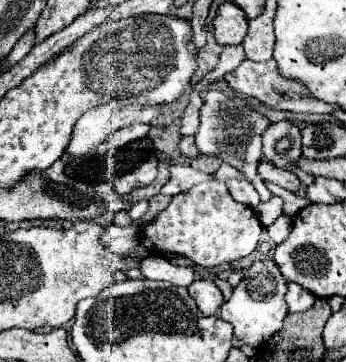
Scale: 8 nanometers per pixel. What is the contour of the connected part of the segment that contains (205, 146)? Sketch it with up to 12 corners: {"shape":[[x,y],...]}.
{"shape":[[207,89],[199,153],[227,161],[259,191],[261,135],[271,121],[243,97]]}

